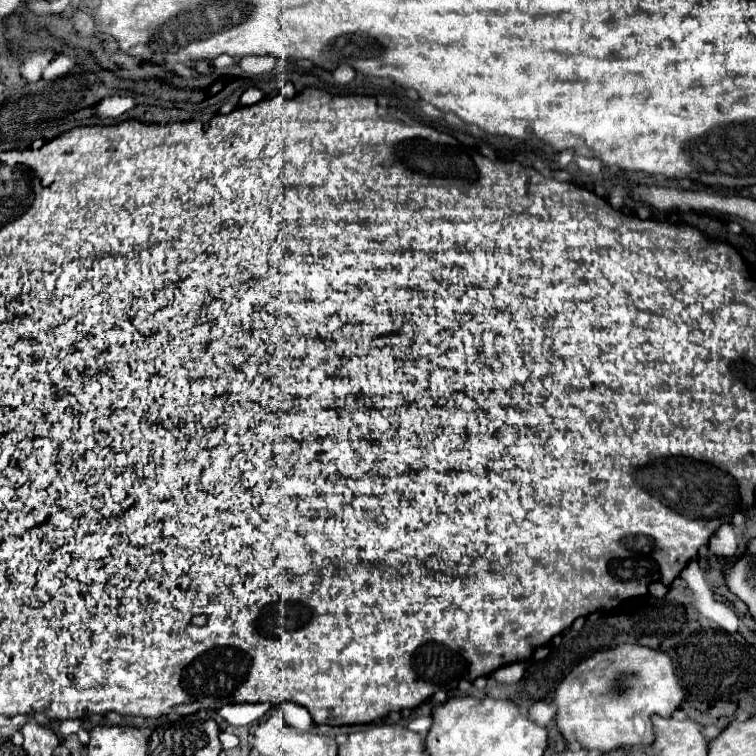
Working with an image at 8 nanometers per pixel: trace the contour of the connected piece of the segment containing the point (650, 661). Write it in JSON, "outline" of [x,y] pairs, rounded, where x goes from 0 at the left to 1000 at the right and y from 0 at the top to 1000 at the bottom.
{"outline":[[[823,852],[767,876],[738,905],[730,929],[735,931],[735,960],[749,984],[765,981],[775,992],[810,995],[825,987],[862,984],[860,950],[865,944],[886,947],[899,937],[905,921],[884,865],[844,852]]]}

